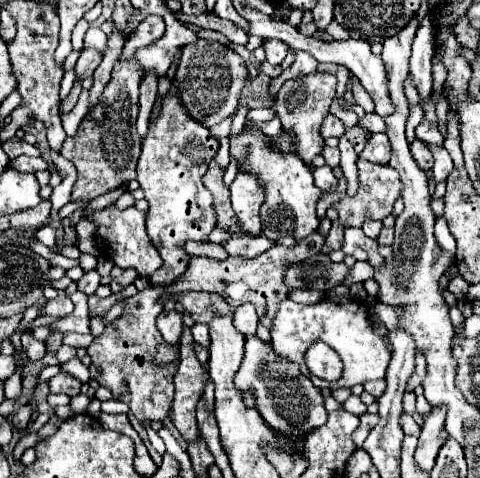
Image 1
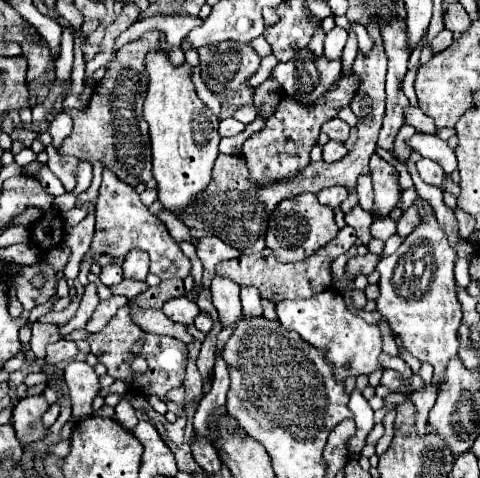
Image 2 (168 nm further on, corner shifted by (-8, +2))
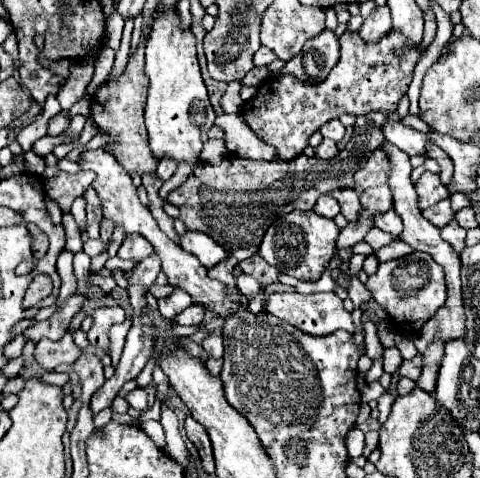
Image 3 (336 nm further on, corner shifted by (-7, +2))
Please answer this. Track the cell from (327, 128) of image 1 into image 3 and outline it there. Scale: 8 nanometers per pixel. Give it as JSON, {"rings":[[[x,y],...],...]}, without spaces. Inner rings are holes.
{"rings":[[[331,120],[331,122],[323,124],[319,132],[323,134],[323,138],[331,138],[333,142],[339,142],[345,136],[345,126],[339,120]]]}

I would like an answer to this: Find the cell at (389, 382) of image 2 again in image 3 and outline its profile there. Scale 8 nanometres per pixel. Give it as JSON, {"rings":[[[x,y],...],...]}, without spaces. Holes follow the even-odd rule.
{"rings":[[[421,352],[413,358],[413,360],[405,360],[401,366],[399,366],[399,376],[407,376],[411,380],[417,380],[421,376],[421,370],[423,370],[423,356]]]}

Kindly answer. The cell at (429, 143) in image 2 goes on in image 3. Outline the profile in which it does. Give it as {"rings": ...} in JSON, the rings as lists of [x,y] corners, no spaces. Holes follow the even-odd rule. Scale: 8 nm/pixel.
{"rings":[[[387,120],[381,130],[383,130],[385,140],[389,144],[397,146],[399,150],[403,150],[405,154],[415,156],[415,154],[423,154],[425,152],[425,142],[427,142],[425,134],[421,134],[421,132],[409,128],[409,126],[405,126],[403,122],[391,122],[391,120]]]}

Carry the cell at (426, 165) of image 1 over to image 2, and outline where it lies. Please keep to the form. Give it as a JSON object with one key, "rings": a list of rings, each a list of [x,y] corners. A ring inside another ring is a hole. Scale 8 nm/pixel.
{"rings":[[[422,158],[416,162],[416,168],[418,168],[418,174],[420,178],[426,182],[426,184],[432,184],[432,186],[438,186],[442,184],[444,180],[444,170],[440,170],[440,166],[434,162],[434,160],[428,160],[428,158]]]}

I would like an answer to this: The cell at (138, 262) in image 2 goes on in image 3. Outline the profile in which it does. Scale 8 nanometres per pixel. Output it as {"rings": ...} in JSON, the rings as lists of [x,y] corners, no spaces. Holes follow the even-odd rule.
{"rings":[[[129,234],[125,238],[125,242],[119,248],[119,258],[123,260],[133,260],[133,262],[141,262],[143,258],[147,258],[153,252],[153,246],[139,234]]]}

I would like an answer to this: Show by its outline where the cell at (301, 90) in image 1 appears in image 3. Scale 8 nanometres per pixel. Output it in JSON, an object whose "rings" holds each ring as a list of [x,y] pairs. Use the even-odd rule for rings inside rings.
{"rings":[[[323,30],[319,36],[307,40],[303,44],[303,50],[297,56],[293,56],[279,74],[295,74],[295,78],[299,78],[303,82],[319,84],[329,76],[329,72],[335,68],[337,62],[339,62],[339,40],[333,30]]]}

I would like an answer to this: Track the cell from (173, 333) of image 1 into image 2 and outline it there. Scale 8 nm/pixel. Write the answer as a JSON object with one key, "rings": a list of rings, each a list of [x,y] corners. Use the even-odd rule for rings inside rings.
{"rings":[[[180,296],[180,298],[174,298],[170,302],[164,304],[162,312],[172,320],[172,322],[178,322],[182,326],[190,326],[194,322],[194,318],[200,314],[200,308],[190,302],[188,298]]]}

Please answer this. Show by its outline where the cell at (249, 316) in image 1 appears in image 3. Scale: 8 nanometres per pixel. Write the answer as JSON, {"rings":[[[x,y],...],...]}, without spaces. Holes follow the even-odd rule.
{"rings":[[[239,274],[237,276],[237,288],[239,288],[239,292],[243,294],[243,296],[247,296],[247,298],[253,298],[253,296],[257,296],[259,294],[259,282],[255,282],[255,278],[251,278],[249,274]]]}

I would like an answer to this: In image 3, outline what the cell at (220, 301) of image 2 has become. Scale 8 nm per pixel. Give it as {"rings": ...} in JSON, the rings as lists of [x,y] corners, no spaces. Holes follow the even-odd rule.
{"rings":[[[229,254],[223,262],[209,268],[209,274],[211,274],[211,278],[217,278],[219,282],[223,282],[227,288],[235,288],[235,276],[233,276],[235,266],[237,266],[237,258],[233,258]]]}

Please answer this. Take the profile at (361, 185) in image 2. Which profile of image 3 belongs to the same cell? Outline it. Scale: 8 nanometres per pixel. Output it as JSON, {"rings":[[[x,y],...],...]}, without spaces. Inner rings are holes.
{"rings":[[[393,207],[387,211],[387,214],[381,214],[379,218],[375,218],[375,226],[383,232],[389,232],[393,240],[397,240],[403,230],[403,222]]]}

